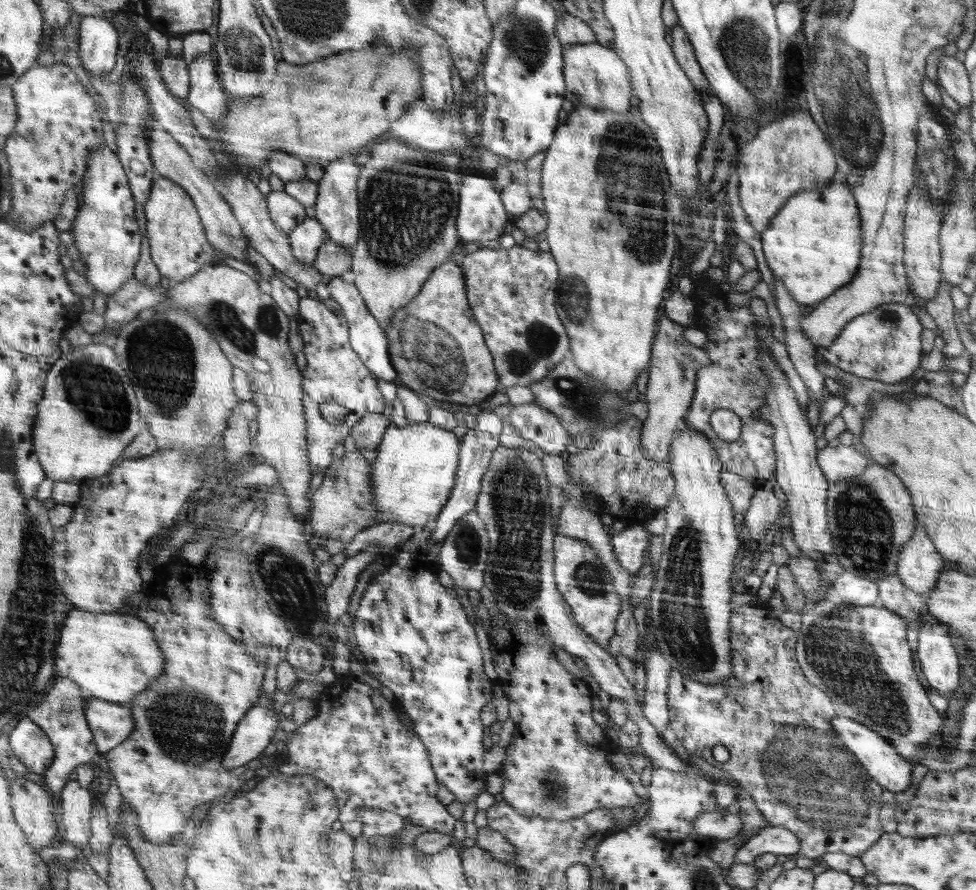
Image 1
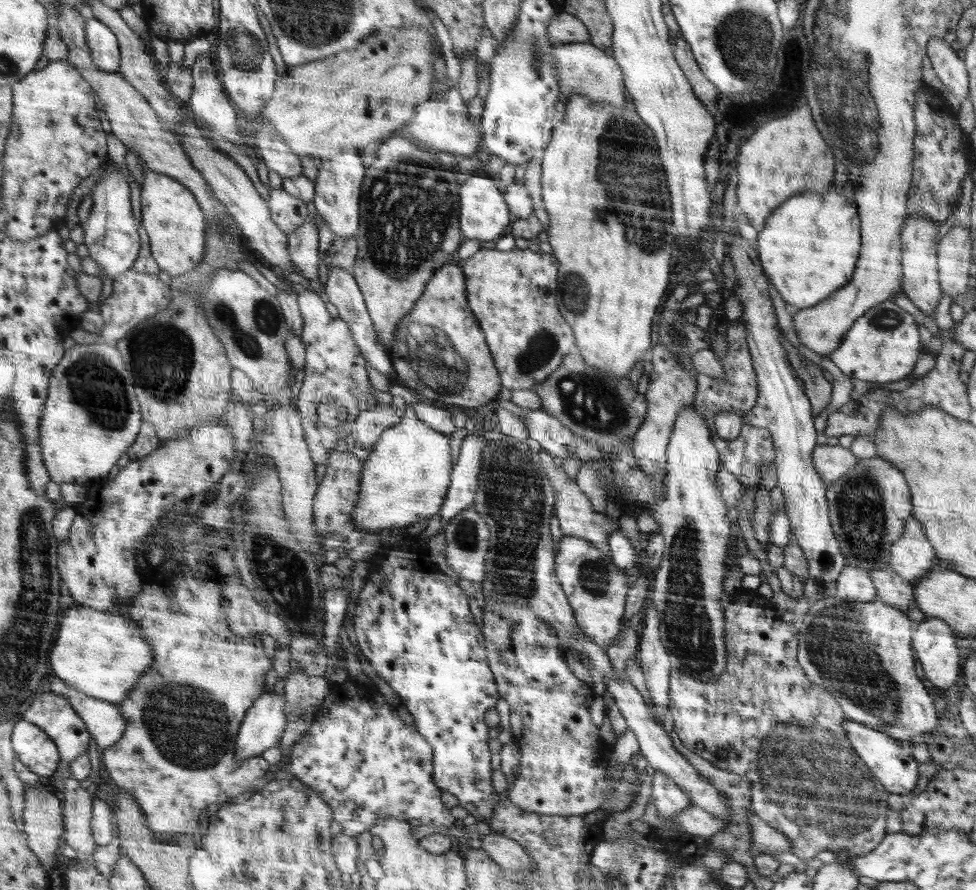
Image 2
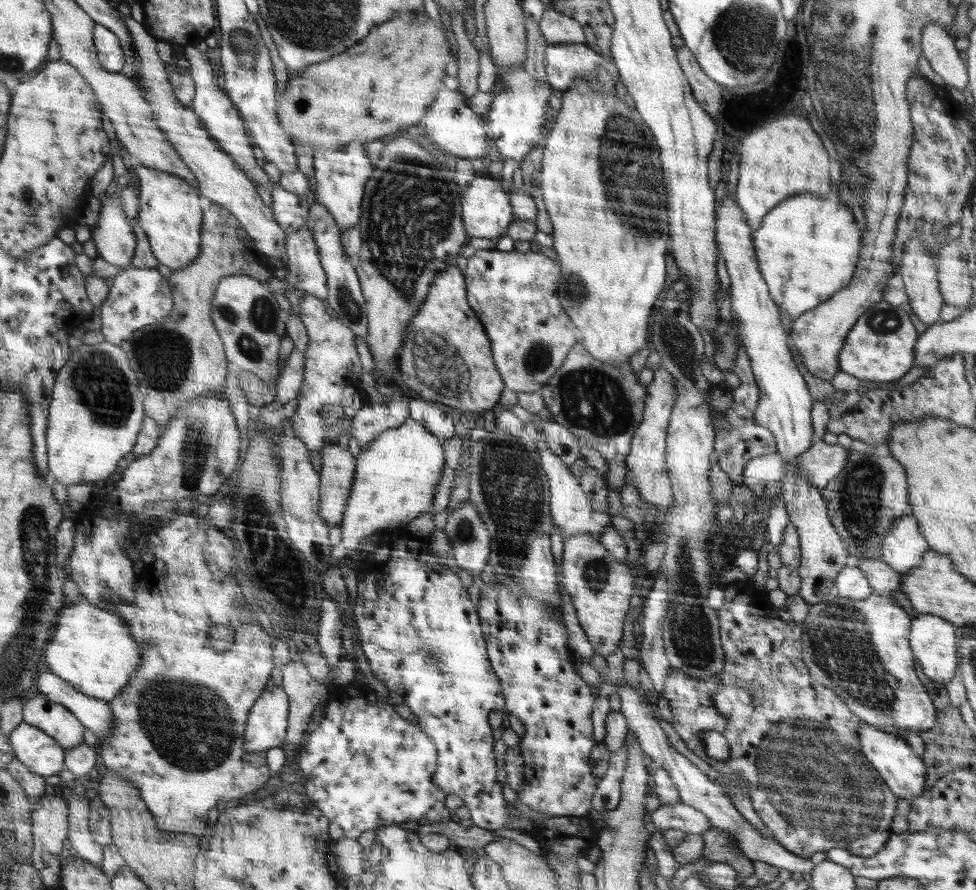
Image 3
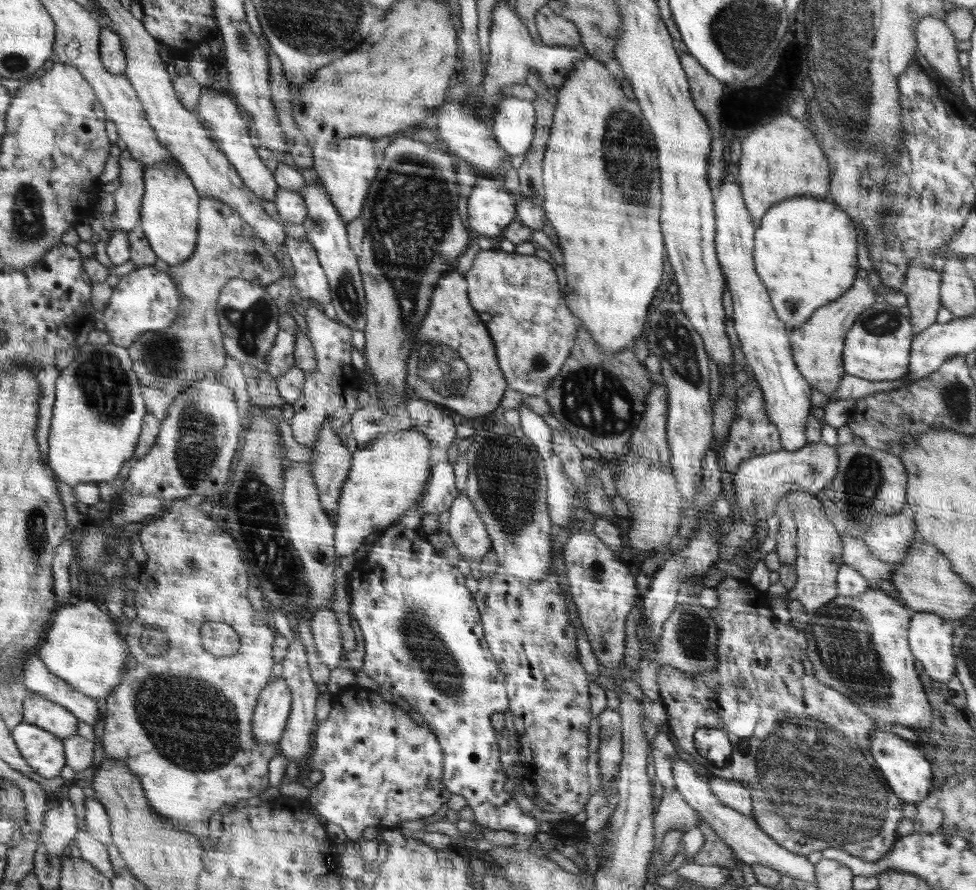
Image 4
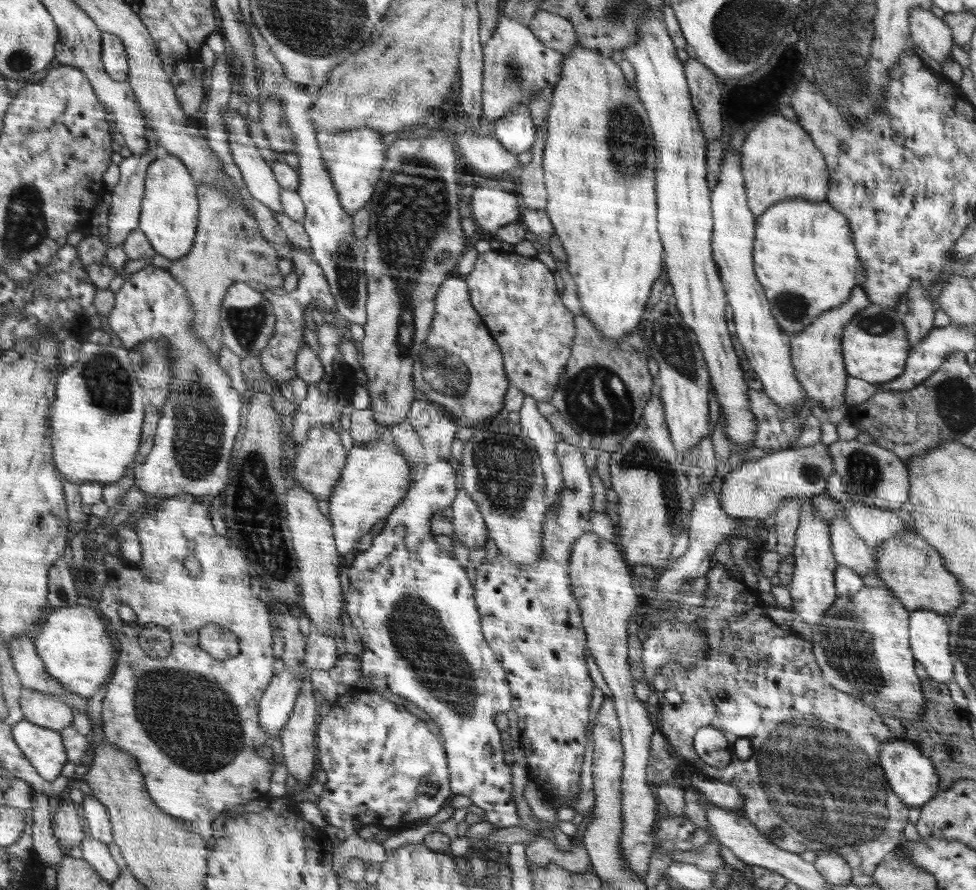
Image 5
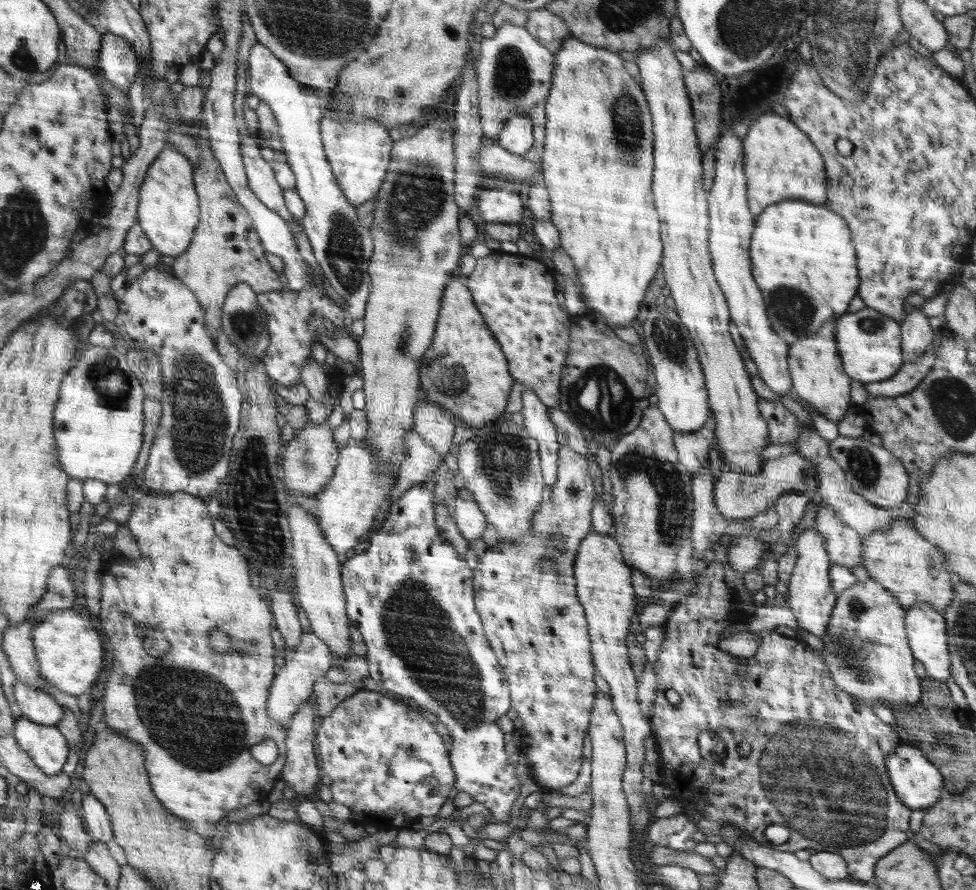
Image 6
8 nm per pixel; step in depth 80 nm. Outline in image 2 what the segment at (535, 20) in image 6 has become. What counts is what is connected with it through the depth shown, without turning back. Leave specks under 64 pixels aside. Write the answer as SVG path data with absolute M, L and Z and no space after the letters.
M560 13L552 17L548 24L548 35L555 45L590 43L591 33L581 19L575 15Z

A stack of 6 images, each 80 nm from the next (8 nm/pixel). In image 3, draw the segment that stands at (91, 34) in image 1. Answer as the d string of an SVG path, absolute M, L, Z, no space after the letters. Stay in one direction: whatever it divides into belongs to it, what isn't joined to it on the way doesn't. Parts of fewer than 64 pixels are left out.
M96 23L92 38L100 64L108 71L120 73L125 66L126 55L115 31Z

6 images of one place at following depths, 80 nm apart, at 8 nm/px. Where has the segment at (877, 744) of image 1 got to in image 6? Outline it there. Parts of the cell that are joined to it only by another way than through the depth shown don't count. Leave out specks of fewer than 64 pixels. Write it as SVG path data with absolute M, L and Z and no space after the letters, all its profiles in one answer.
M908 743L898 745L892 754L887 756L887 773L890 775L892 789L898 794L898 801L913 809L926 809L935 805L942 797L943 776L939 767L926 756L920 754L920 750L912 748Z

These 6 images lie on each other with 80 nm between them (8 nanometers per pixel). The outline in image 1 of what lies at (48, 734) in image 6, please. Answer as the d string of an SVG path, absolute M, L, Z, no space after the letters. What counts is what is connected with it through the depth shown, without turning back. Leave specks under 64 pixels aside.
M24 717L9 730L9 745L14 756L25 764L32 777L42 777L55 760L55 749L43 727Z

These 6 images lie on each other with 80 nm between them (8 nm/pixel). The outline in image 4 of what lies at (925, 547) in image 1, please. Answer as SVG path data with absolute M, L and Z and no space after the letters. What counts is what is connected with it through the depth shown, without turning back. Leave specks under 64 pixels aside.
M907 512L894 516L880 516L872 513L872 520L862 539L870 547L872 555L894 564L905 559L907 548L916 543L916 526Z

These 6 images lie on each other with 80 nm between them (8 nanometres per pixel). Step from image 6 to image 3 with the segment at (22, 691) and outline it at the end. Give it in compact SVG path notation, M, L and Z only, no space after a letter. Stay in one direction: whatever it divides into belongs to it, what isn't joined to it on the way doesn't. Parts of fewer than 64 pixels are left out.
M37 693L23 703L23 721L55 738L64 752L84 742L83 723L67 707Z

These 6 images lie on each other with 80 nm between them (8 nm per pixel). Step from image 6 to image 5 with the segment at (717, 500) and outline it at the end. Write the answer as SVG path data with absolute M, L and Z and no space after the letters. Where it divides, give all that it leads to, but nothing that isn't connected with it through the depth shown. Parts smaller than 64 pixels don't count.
M819 441L806 448L784 449L767 454L760 460L744 462L740 468L730 471L724 478L720 491L719 505L733 519L758 519L770 521L784 500L792 497L815 499L823 496L835 460L830 447Z

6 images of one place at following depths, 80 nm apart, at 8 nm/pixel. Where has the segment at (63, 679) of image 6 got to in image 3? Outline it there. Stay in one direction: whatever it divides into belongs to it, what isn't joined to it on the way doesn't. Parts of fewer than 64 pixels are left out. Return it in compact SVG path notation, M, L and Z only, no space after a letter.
M83 599L60 611L59 625L47 642L43 658L48 671L71 683L82 694L111 702L140 668L143 650L131 637L130 627L126 628L116 613L100 610Z

